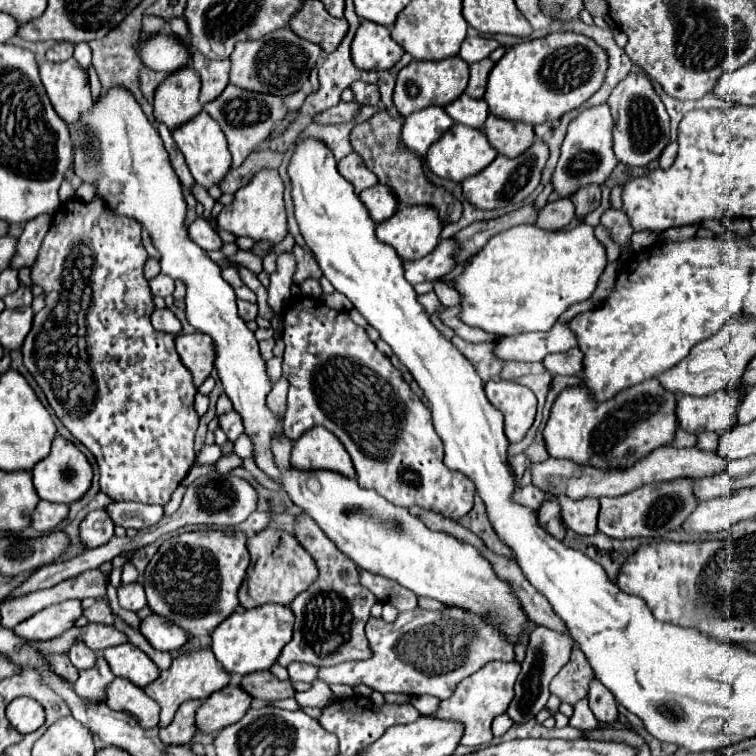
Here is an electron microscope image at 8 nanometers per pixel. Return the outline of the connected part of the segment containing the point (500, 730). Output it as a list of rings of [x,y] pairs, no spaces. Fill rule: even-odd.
[[[501,714],[501,716],[497,716],[495,720],[493,720],[493,724],[491,724],[491,730],[493,730],[493,736],[503,736],[509,728],[511,728],[513,724],[511,724],[511,718],[507,716],[507,714]]]

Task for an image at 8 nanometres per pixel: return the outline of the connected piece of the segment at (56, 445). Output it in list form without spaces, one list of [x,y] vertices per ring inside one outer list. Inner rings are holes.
[[[57,436],[53,440],[51,452],[47,458],[39,460],[33,470],[33,484],[37,488],[37,494],[41,500],[51,500],[51,502],[63,502],[63,504],[71,504],[79,498],[83,498],[83,494],[89,490],[91,486],[91,478],[93,478],[93,470],[89,460],[85,458],[85,454],[69,440],[65,440],[63,436]]]

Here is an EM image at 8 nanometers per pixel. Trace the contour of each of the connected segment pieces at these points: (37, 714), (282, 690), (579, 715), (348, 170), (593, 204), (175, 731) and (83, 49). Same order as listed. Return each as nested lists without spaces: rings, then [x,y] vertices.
[[[15,698],[7,706],[7,718],[17,732],[29,734],[35,732],[39,726],[43,726],[45,712],[41,704],[31,698]]]
[[[269,670],[267,672],[251,672],[251,674],[243,676],[239,686],[251,698],[257,698],[257,700],[281,700],[281,698],[291,698],[295,694],[289,680],[281,682]]]
[[[581,700],[577,706],[575,706],[575,714],[573,718],[569,720],[569,724],[573,728],[579,728],[579,730],[595,730],[597,728],[597,720],[593,716],[593,712],[587,708],[587,700]]]
[[[351,152],[343,160],[339,160],[337,170],[345,180],[349,180],[355,186],[357,194],[361,194],[365,188],[371,188],[377,184],[377,176],[363,164],[363,160],[357,152]]]
[[[589,184],[587,188],[581,188],[579,192],[575,192],[571,202],[577,208],[579,222],[583,222],[583,218],[599,206],[599,202],[601,202],[601,188],[597,184]]]
[[[187,700],[179,706],[173,722],[169,726],[159,726],[159,738],[163,744],[189,744],[195,736],[195,708],[201,700]]]
[[[77,44],[73,58],[87,70],[91,66],[91,48],[87,44]]]

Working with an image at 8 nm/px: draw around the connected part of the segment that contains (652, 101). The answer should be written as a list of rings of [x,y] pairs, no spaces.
[[[629,72],[625,80],[621,80],[615,90],[611,92],[611,96],[607,98],[607,104],[611,108],[611,116],[615,122],[613,128],[613,152],[619,160],[619,164],[627,164],[627,166],[647,166],[651,160],[657,160],[663,152],[663,148],[669,144],[669,114],[661,102],[661,98],[657,96],[651,80],[645,74],[637,74],[637,72]]]

